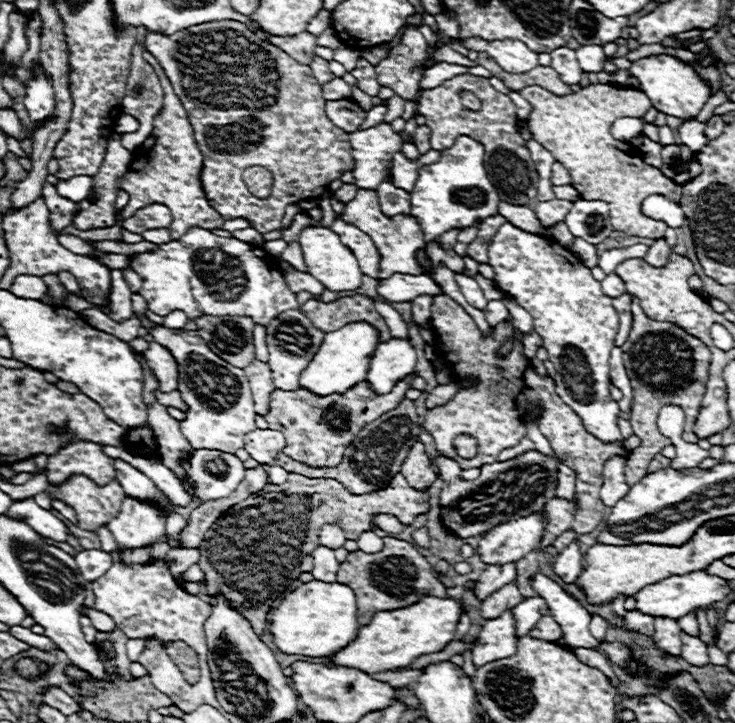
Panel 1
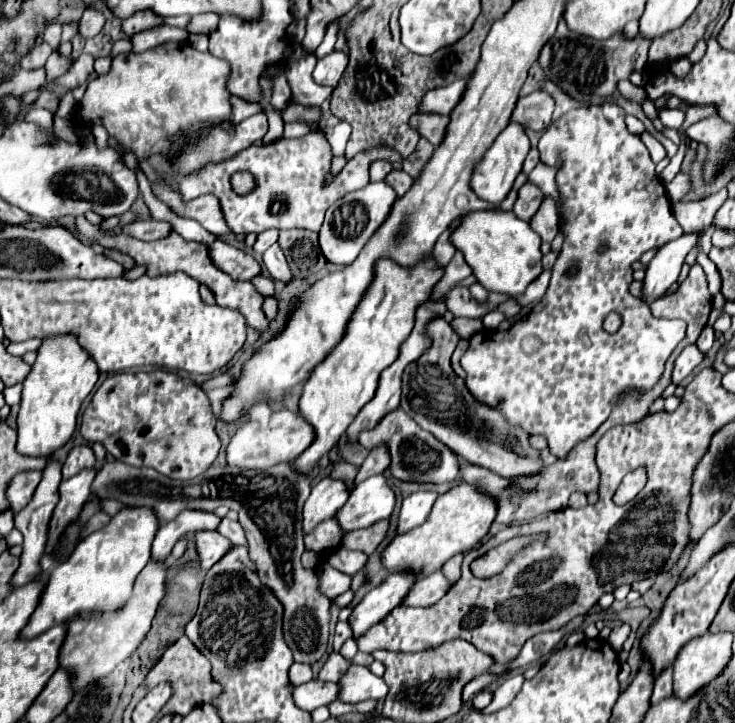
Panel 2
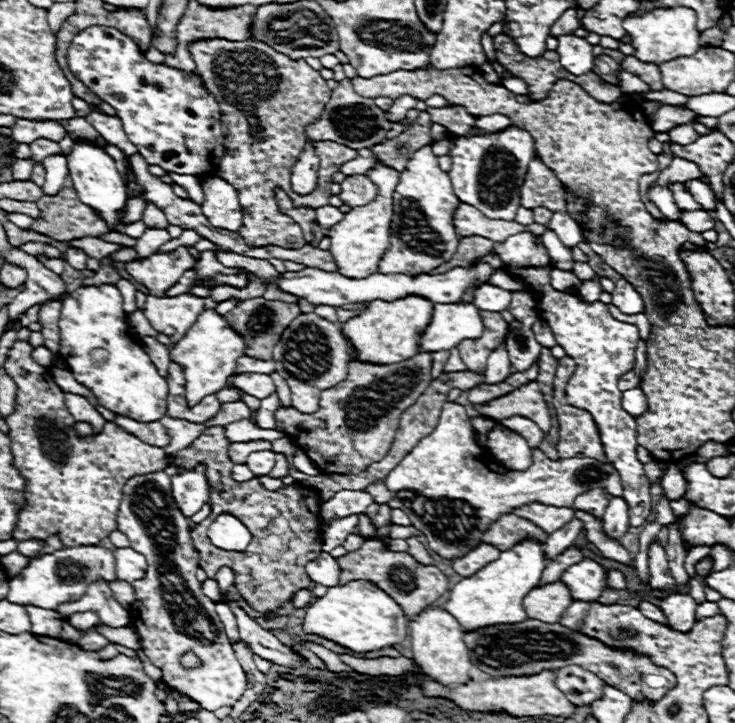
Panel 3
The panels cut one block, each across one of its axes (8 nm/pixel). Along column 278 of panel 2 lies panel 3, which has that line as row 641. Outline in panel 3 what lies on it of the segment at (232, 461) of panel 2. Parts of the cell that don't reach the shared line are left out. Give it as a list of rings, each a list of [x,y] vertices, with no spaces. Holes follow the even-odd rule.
[[[424,608],[418,616],[410,618],[410,644],[414,660],[420,664],[424,674],[442,686],[466,684],[470,680],[472,662],[468,658],[468,648],[464,646],[464,628],[442,608]]]

